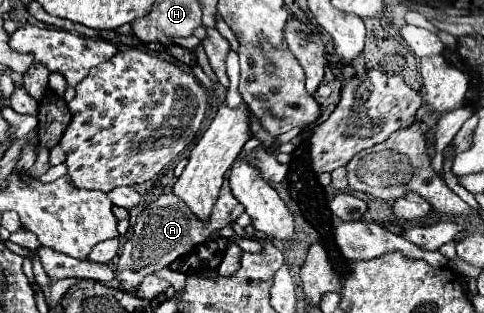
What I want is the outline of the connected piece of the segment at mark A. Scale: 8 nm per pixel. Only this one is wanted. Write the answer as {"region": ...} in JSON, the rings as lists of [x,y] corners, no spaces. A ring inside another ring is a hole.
{"region":[[[227,180],[223,182],[223,188],[221,188],[221,194],[213,206],[213,212],[211,212],[211,220],[207,222],[207,226],[203,226],[193,214],[191,210],[173,194],[173,192],[167,192],[163,194],[159,200],[147,204],[141,214],[137,216],[137,222],[133,226],[133,236],[123,244],[123,252],[121,252],[121,258],[119,258],[119,264],[117,264],[117,278],[121,280],[121,288],[127,290],[127,292],[133,292],[139,288],[141,280],[147,276],[147,274],[153,274],[155,270],[159,268],[165,268],[169,266],[175,258],[179,258],[181,254],[189,252],[195,244],[201,244],[207,240],[207,236],[213,232],[213,230],[219,230],[219,228],[225,228],[231,220],[235,220],[245,208],[239,204],[239,200],[235,200]]]}

